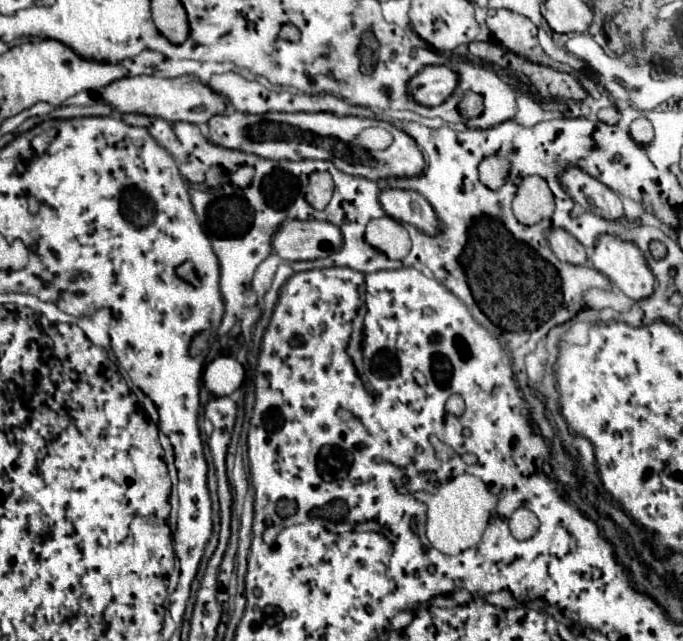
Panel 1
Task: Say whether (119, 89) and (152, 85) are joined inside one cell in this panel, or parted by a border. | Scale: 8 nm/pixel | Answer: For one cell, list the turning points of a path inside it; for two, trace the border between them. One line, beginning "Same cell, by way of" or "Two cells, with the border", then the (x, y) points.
Same cell, by way of (135, 84)

